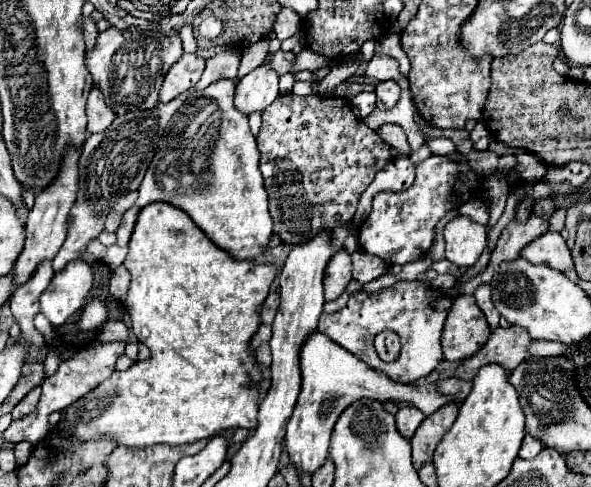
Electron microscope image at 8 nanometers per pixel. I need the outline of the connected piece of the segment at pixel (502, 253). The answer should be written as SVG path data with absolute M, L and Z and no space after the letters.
M531 215L531 219L527 223L517 223L517 221L511 221L501 237L499 237L499 243L495 247L495 251L491 253L491 261L489 265L485 267L483 273L479 273L477 277L473 277L469 283L465 283L461 287L461 293L463 295L473 295L473 291L481 285L481 283L489 283L499 267L499 263L503 261L511 261L513 257L517 259L521 255L521 251L531 243L531 239L537 239L539 235L543 235L549 227L549 221L545 219L539 219L537 215Z

